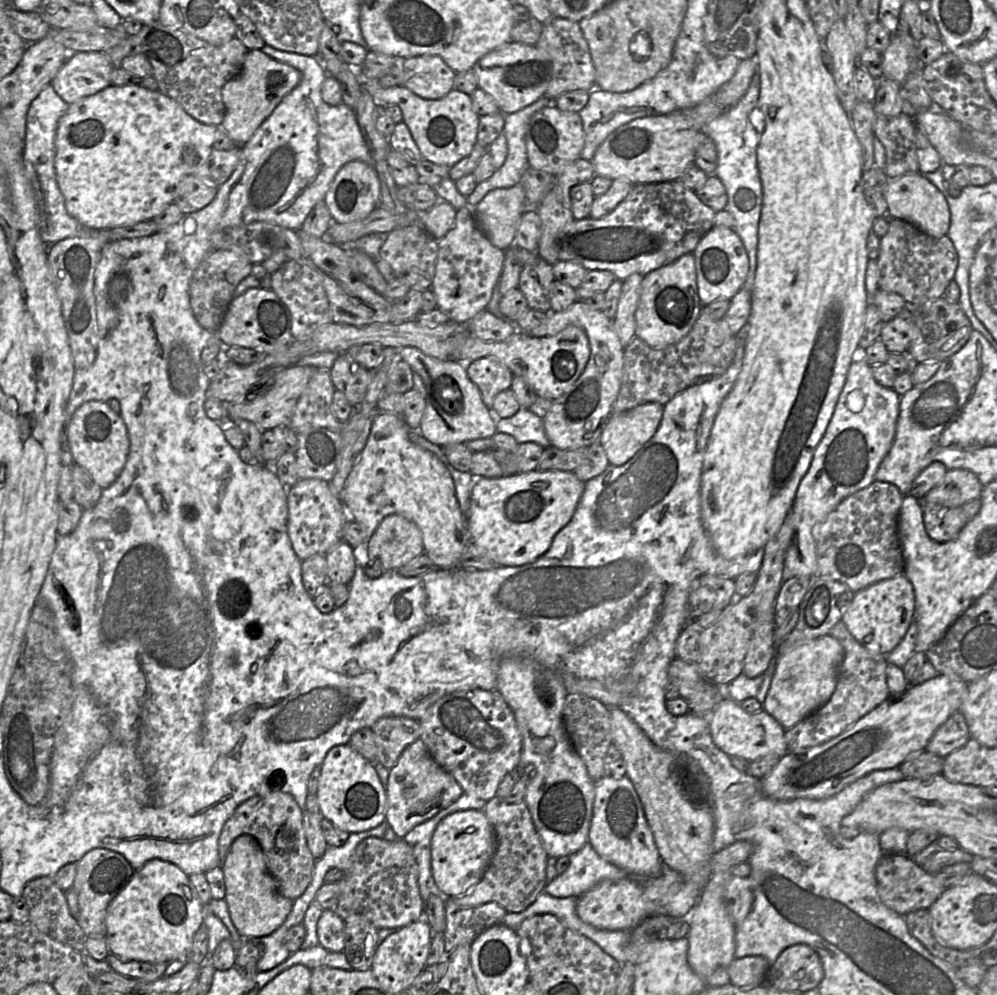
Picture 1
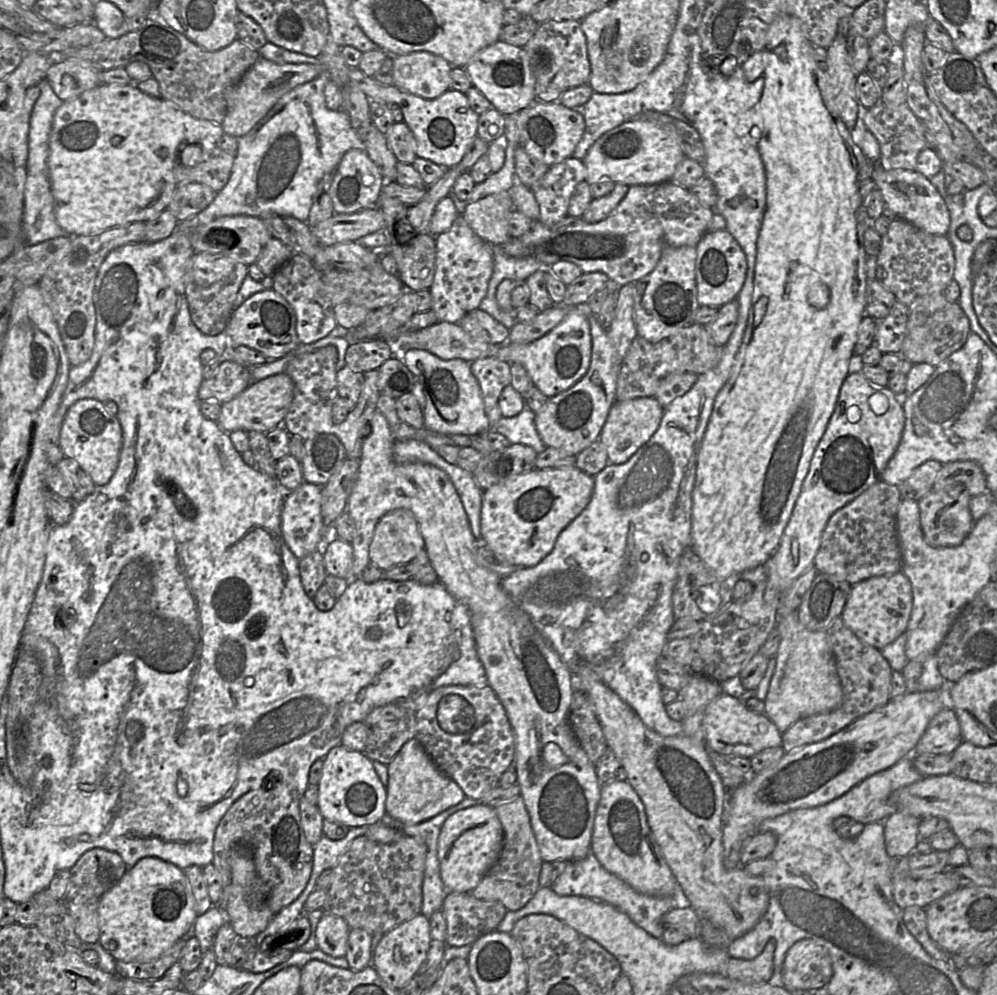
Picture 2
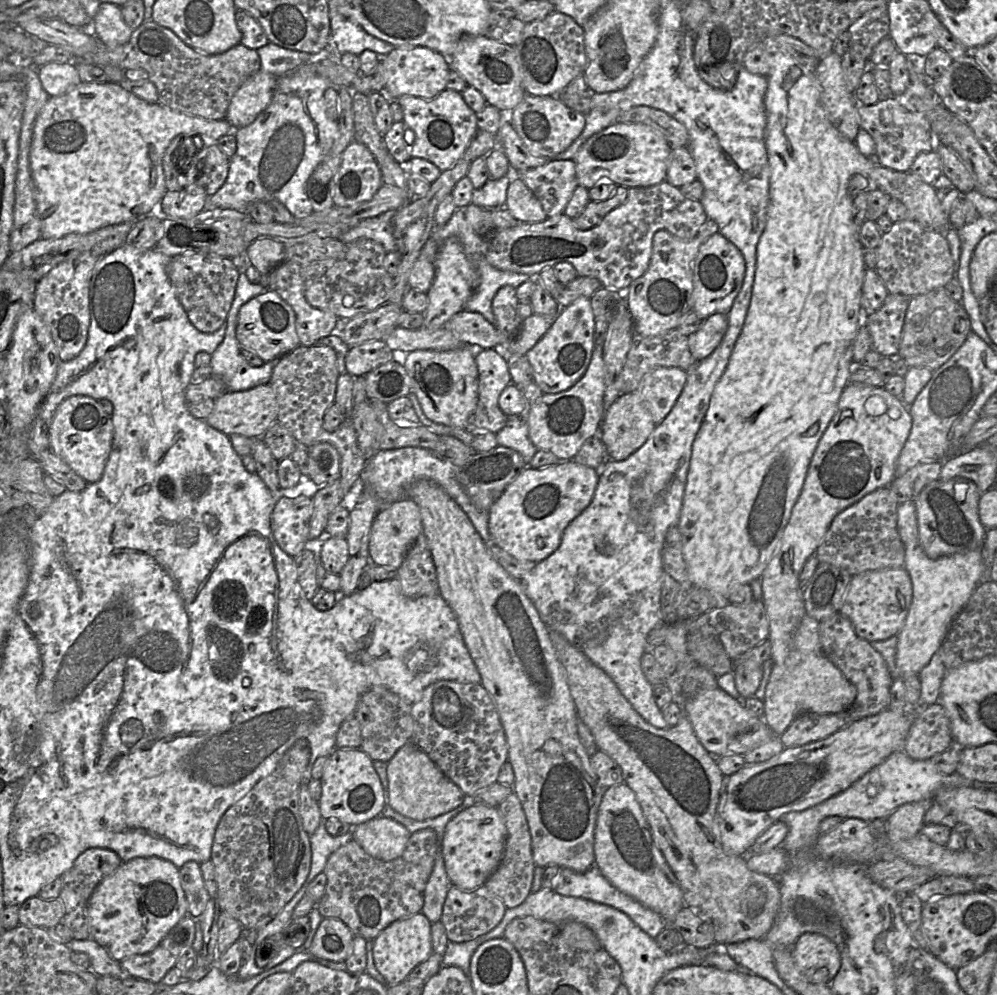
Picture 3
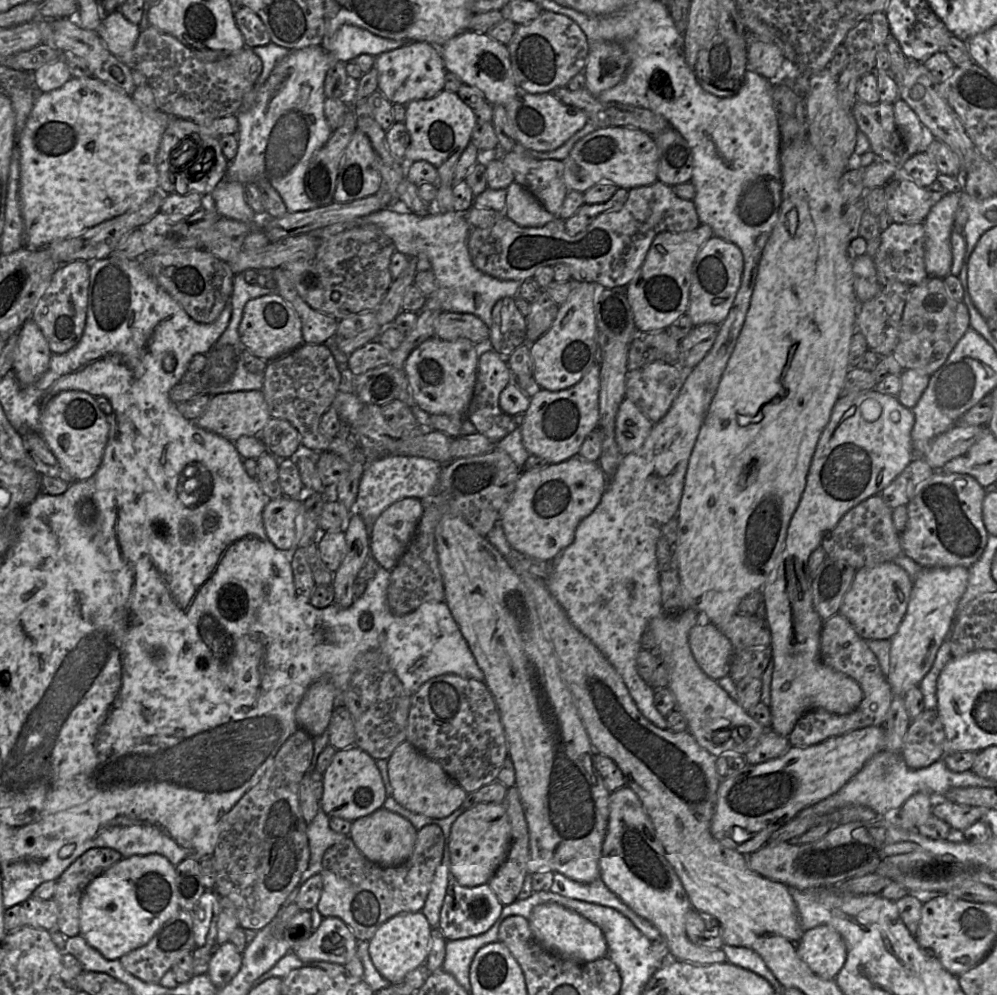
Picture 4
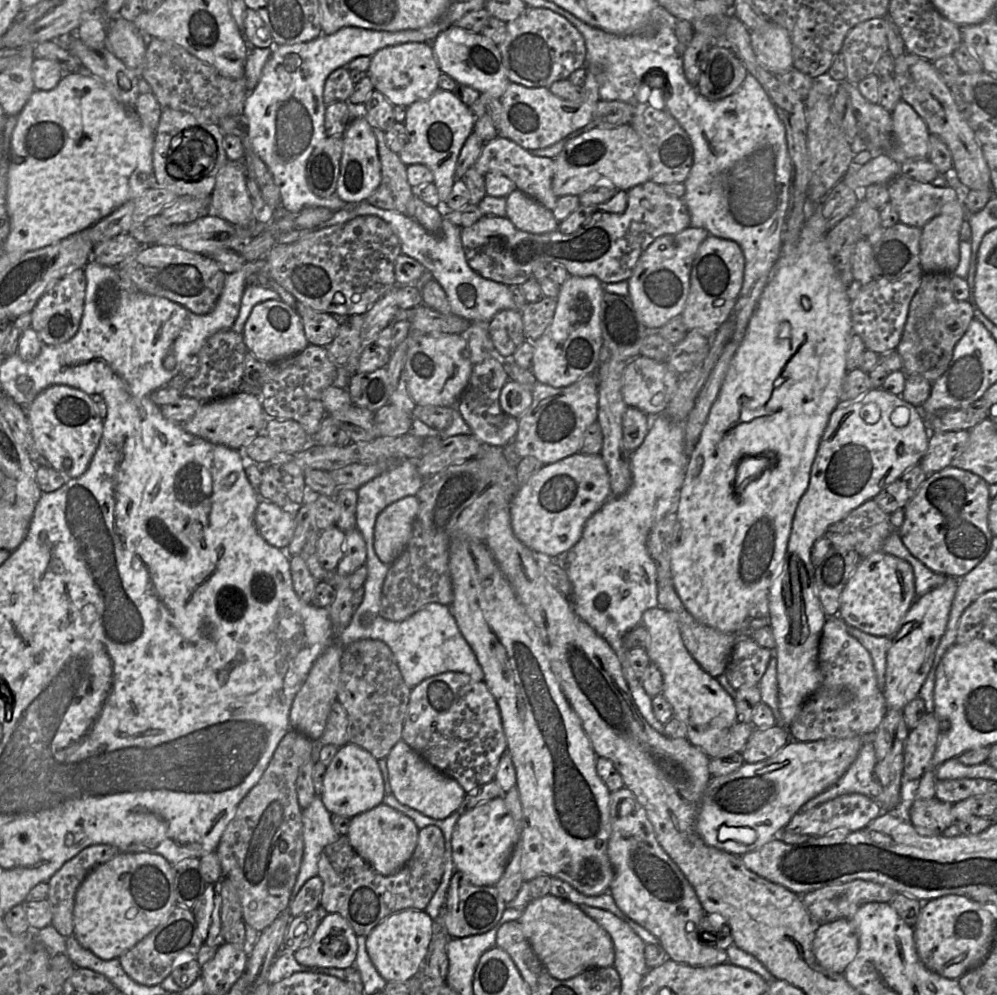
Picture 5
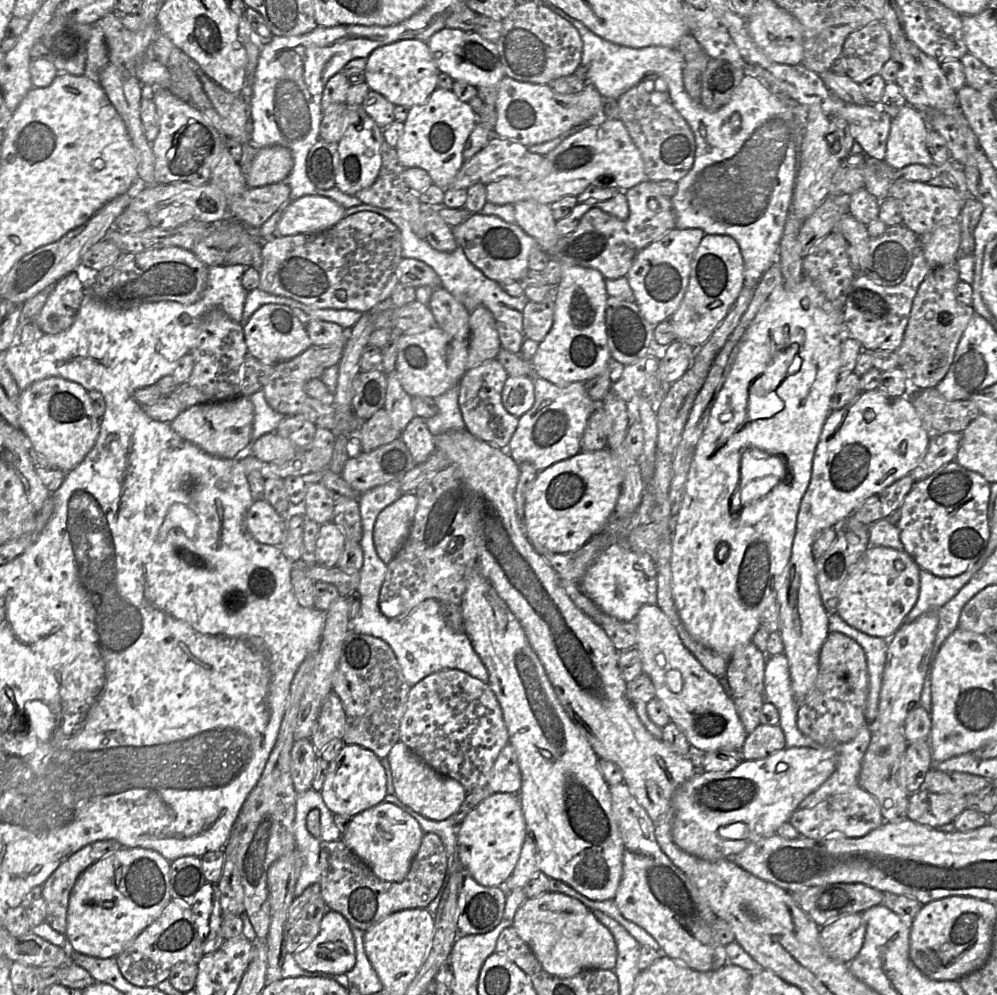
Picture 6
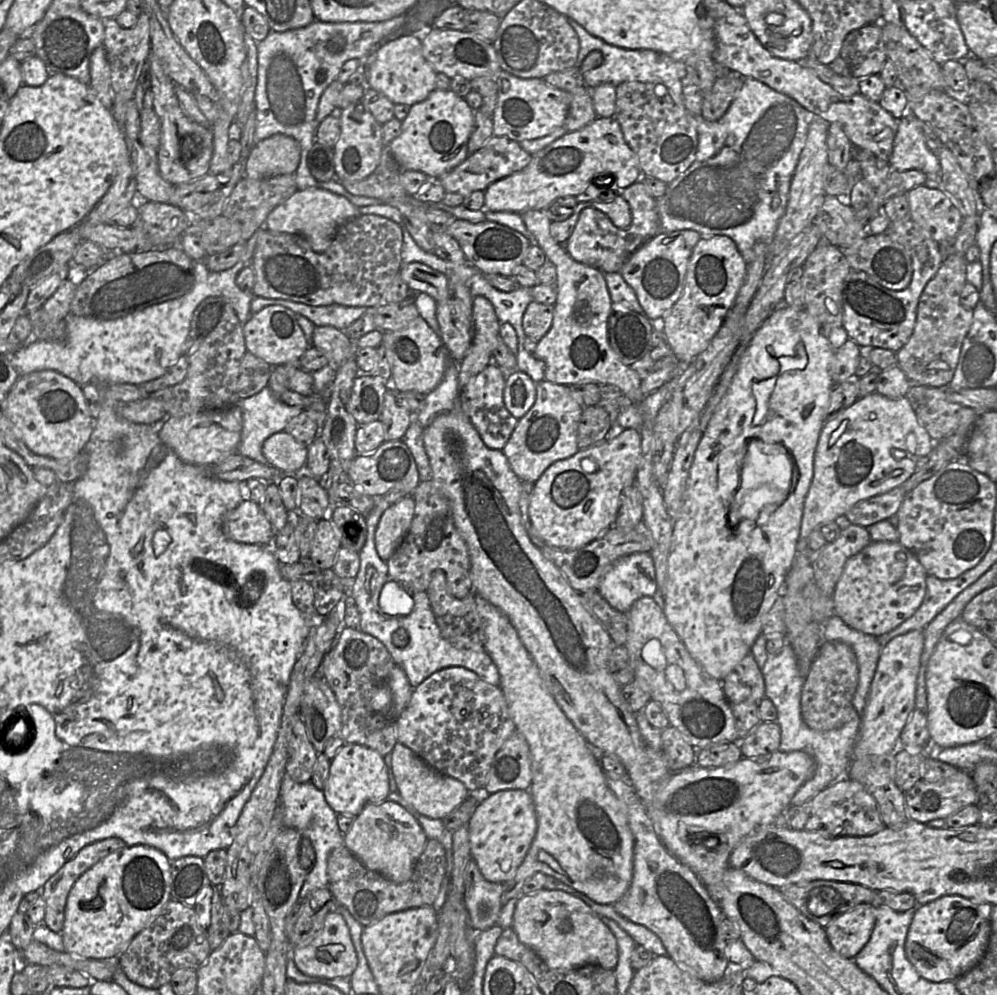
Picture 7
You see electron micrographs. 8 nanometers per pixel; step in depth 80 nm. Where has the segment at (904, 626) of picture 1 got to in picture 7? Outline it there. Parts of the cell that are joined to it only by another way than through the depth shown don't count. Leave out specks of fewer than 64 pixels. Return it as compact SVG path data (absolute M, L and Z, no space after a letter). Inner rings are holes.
M872 541L850 557L833 593L834 612L851 628L873 636L884 635L910 618L926 594L927 572L915 554L899 541Z

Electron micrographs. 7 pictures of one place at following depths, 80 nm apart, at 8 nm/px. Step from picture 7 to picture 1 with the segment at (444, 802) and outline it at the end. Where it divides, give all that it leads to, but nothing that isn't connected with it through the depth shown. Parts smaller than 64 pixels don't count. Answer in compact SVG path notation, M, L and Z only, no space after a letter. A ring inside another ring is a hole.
M420 739L409 744L389 769L385 790L385 821L397 838L403 838L413 827L432 818L464 793L455 778L435 762Z

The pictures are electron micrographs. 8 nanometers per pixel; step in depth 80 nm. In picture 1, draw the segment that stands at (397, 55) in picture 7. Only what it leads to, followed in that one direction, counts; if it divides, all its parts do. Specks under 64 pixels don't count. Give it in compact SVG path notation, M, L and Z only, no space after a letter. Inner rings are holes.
M419 55L400 60L404 86L416 95L436 100L454 89L456 72L437 55Z

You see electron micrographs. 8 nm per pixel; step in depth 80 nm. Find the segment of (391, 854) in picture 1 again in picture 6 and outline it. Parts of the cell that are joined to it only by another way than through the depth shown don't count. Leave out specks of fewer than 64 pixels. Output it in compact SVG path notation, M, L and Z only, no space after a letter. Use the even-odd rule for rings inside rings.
M424 833L406 877L401 882L384 881L339 839L321 843L319 869L320 895L327 907L340 913L351 927L366 932L394 912L428 907L443 884L447 871L447 856L440 837L435 833Z

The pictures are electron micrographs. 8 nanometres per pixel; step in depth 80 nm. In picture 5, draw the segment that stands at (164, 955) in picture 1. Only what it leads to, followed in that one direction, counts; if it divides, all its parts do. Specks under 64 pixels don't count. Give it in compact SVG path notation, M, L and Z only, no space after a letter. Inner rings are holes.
M122 853L96 866L79 886L74 901L73 936L103 960L119 958L162 923L176 906L172 865L156 853Z

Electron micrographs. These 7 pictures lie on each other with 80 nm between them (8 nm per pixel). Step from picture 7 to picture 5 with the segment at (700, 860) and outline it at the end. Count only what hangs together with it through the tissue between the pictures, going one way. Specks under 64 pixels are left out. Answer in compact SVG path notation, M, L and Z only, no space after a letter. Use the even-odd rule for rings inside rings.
M865 737L827 738L813 742L790 740L776 755L757 763L744 764L731 774L712 776L700 803L696 820L696 830L704 843L724 852L741 857L757 850L776 838L791 818L799 812L802 805L835 784L856 759ZM721 827L750 827L755 832L752 843L740 843L733 840L721 841L718 831Z

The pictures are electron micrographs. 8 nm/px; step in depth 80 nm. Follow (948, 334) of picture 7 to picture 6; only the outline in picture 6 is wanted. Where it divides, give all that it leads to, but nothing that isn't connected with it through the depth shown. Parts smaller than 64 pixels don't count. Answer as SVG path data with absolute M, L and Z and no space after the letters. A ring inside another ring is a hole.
M953 262L932 268L917 290L903 340L896 350L898 367L904 372L912 389L936 387L945 377L953 361L959 340L975 313L971 305L957 301L955 290L959 281L959 269L957 263Z

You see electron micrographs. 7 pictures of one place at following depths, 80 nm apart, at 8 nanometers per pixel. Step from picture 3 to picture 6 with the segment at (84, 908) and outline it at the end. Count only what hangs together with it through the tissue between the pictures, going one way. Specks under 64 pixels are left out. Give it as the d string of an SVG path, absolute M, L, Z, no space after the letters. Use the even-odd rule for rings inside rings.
M115 840L96 841L63 862L42 886L42 896L47 904L45 922L58 933L65 934L69 898L77 879L92 864L121 848Z

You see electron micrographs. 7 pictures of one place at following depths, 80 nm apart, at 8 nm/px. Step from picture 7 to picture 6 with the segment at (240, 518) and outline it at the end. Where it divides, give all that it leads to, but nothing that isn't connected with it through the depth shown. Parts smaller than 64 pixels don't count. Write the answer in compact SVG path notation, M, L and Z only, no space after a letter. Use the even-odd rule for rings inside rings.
M255 499L245 515L244 523L256 541L281 546L286 538L286 520L267 501Z

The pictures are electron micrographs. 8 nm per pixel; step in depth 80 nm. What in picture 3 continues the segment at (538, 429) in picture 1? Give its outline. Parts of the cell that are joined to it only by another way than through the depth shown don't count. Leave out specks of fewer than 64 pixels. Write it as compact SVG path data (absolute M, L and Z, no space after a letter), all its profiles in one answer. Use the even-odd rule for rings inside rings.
M525 416L508 417L505 427L496 436L498 446L517 451L529 466L531 459L538 450L529 439Z

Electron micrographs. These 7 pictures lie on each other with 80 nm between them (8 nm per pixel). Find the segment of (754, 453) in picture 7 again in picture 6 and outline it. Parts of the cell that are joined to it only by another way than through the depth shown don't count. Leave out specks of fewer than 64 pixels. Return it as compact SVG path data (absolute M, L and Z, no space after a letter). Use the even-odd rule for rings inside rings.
M749 447L742 454L740 488L767 476L776 476L780 480L786 479L788 476L786 457L777 452Z

